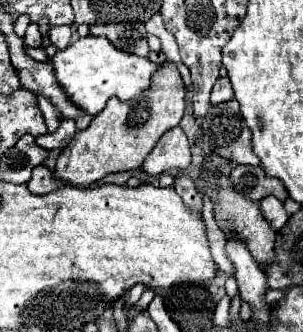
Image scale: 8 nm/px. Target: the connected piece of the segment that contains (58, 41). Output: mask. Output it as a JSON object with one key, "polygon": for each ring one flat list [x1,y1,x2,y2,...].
{"polygon":[[58,26,58,28,52,28,52,30,50,30,50,42,52,42,58,50,62,50,62,48,66,48,66,46,70,44,70,36,72,36,70,26]]}

